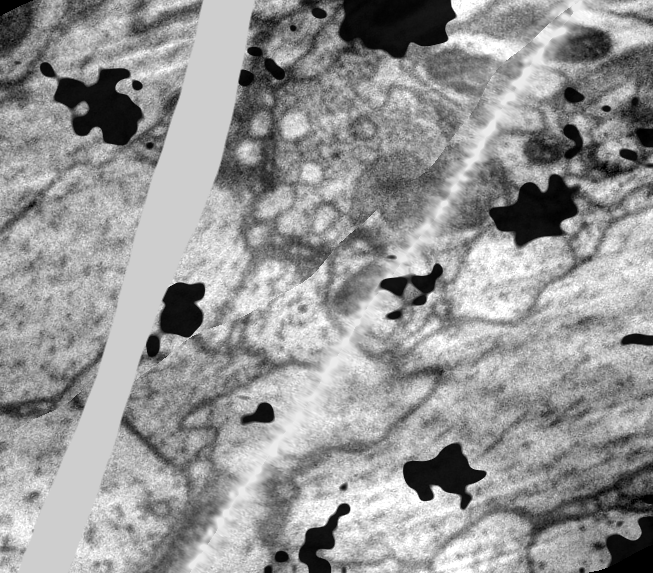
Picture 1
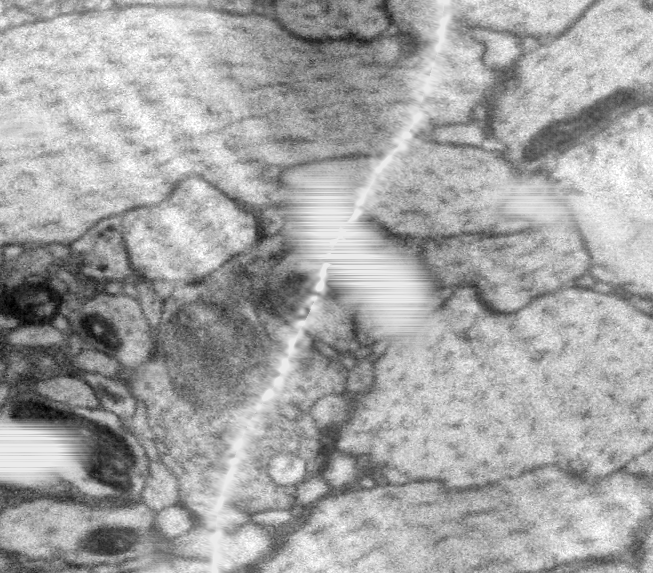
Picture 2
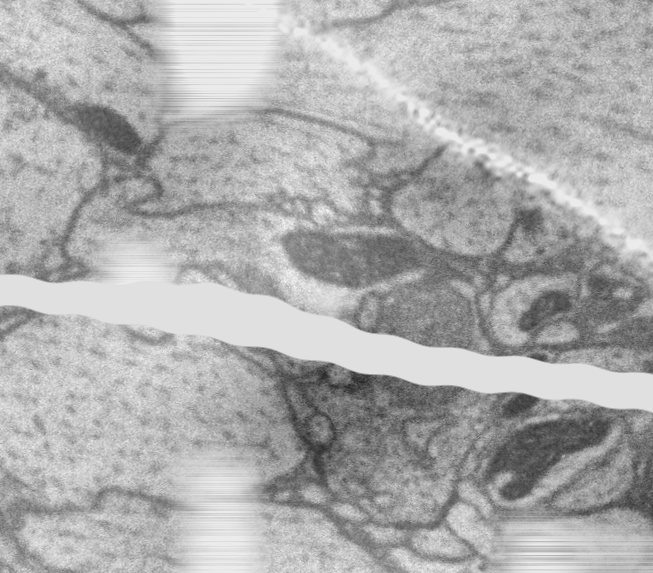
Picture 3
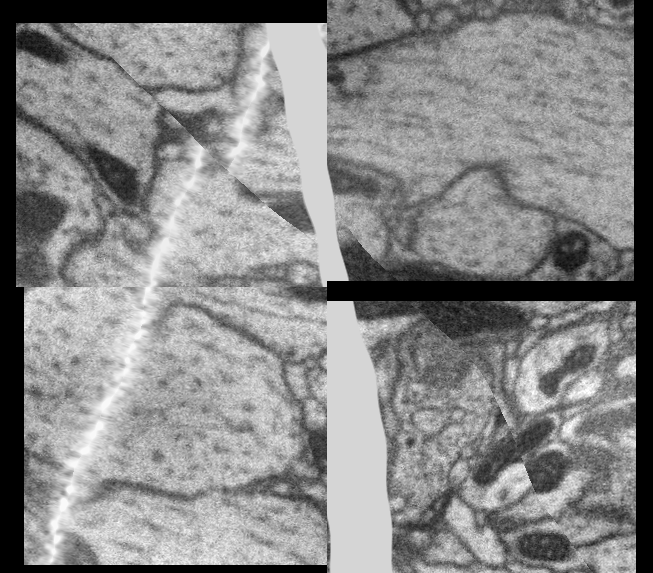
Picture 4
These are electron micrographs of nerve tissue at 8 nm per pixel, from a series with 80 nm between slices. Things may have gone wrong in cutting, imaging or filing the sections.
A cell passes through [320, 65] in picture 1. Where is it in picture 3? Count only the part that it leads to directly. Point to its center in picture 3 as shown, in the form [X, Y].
[437, 541]

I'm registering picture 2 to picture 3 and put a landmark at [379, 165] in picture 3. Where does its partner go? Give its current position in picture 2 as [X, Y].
[261, 191]

